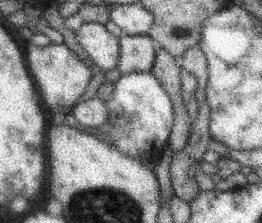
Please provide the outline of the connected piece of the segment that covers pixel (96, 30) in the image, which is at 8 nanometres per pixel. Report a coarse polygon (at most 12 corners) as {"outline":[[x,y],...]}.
{"outline":[[84,22],[76,39],[102,70],[118,66],[119,37]]}

